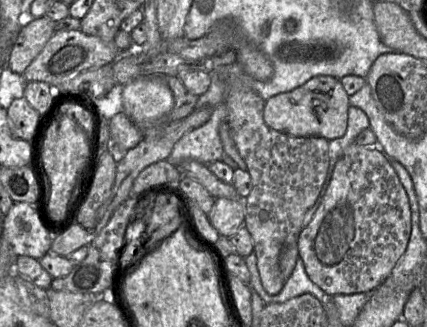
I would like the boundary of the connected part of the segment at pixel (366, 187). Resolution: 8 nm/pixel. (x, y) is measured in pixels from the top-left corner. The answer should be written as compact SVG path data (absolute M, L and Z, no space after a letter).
M356 142L348 146L337 161L331 181L311 222L302 229L298 237L299 258L304 262L305 270L310 280L327 295L371 293L377 289L392 273L398 261L404 255L411 236L411 211L408 196L394 168L386 156L376 146L360 146Z

